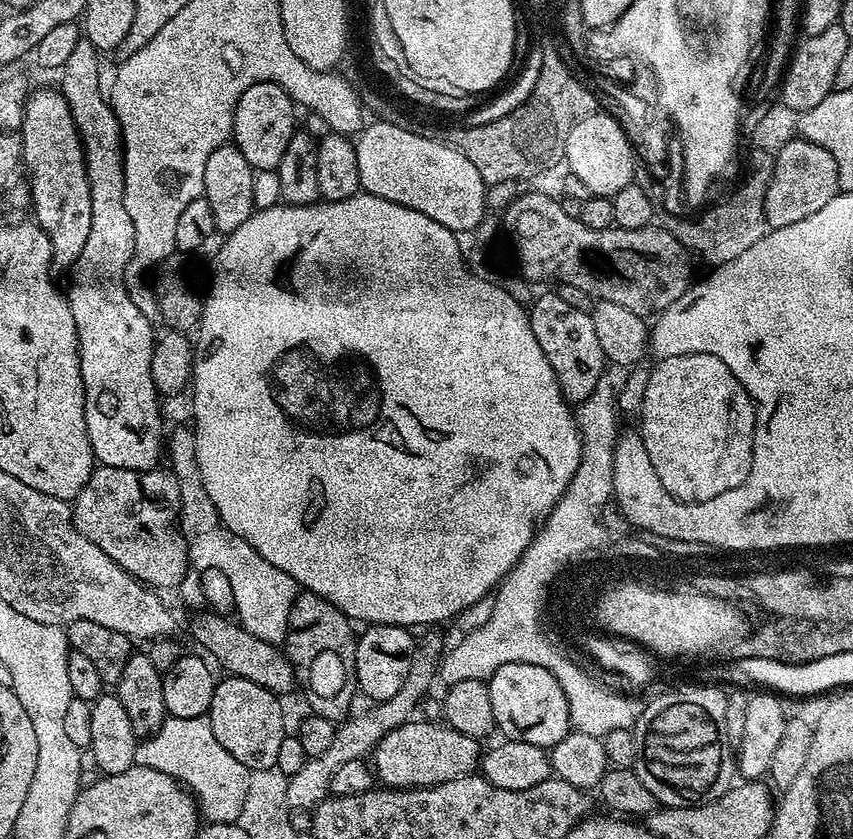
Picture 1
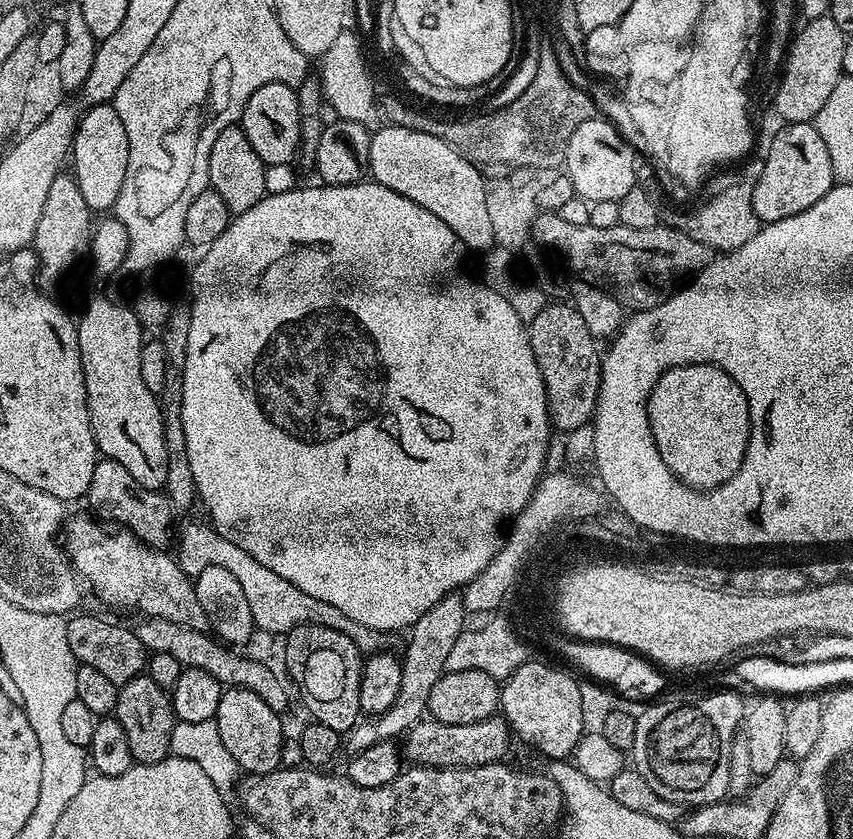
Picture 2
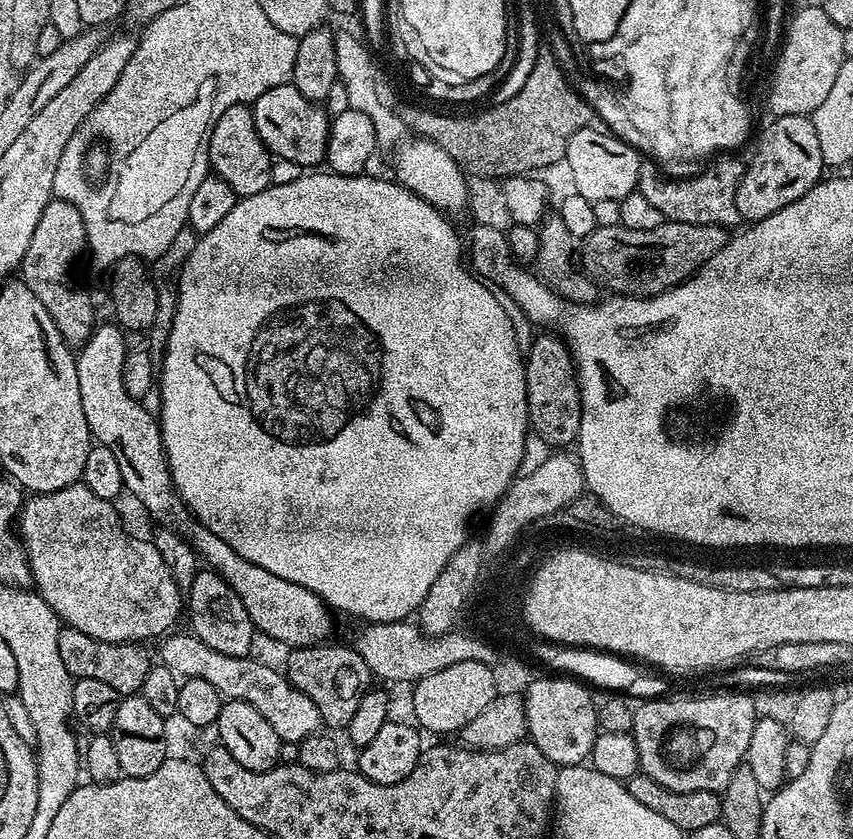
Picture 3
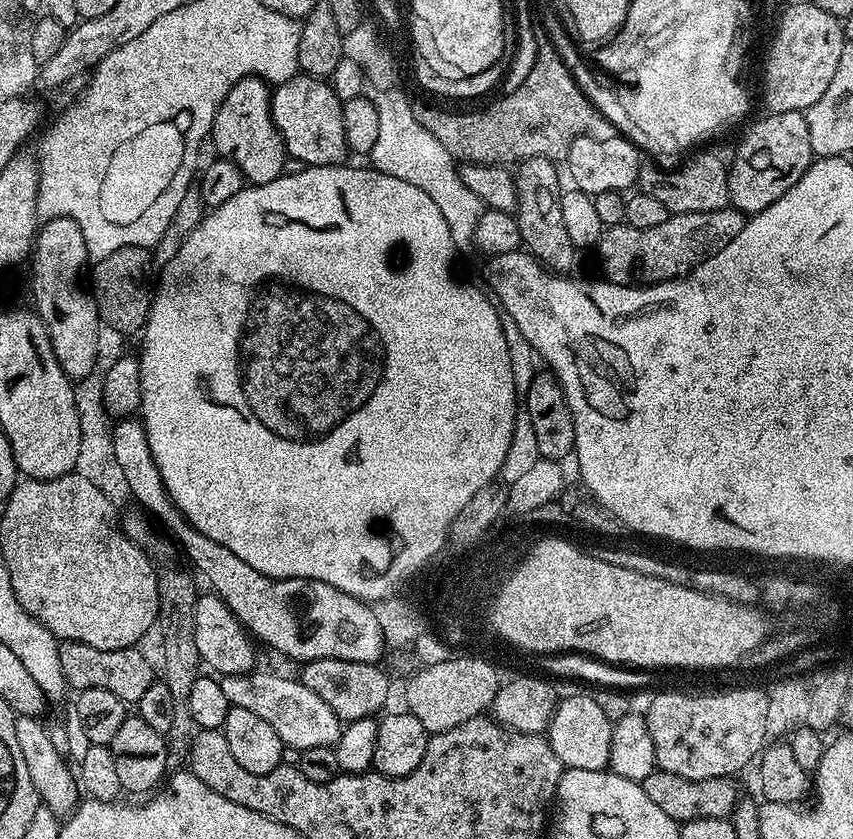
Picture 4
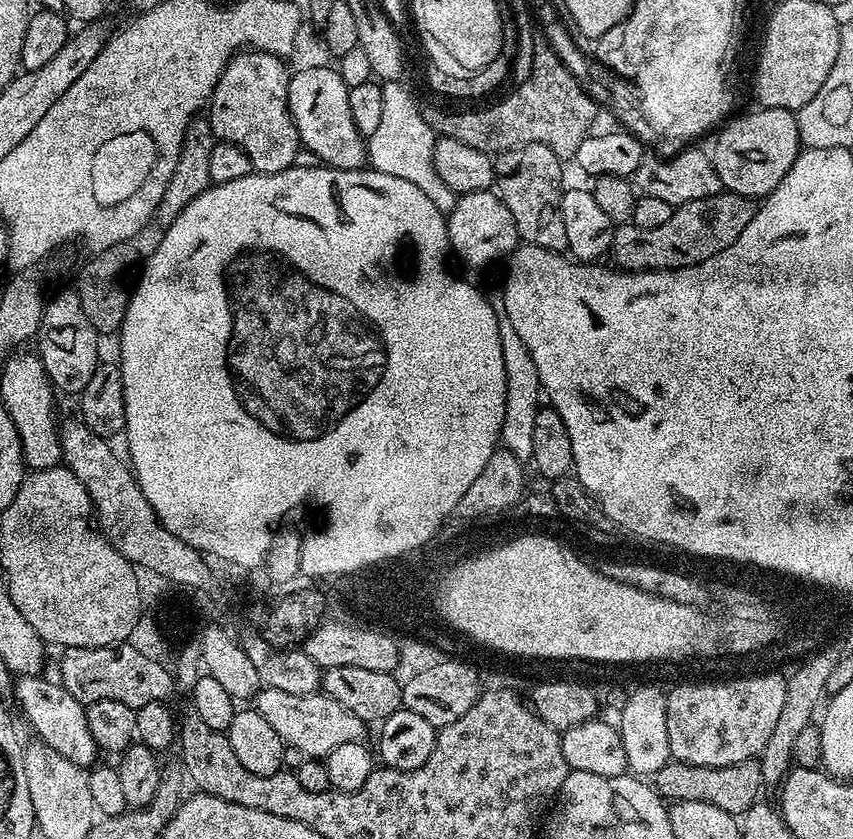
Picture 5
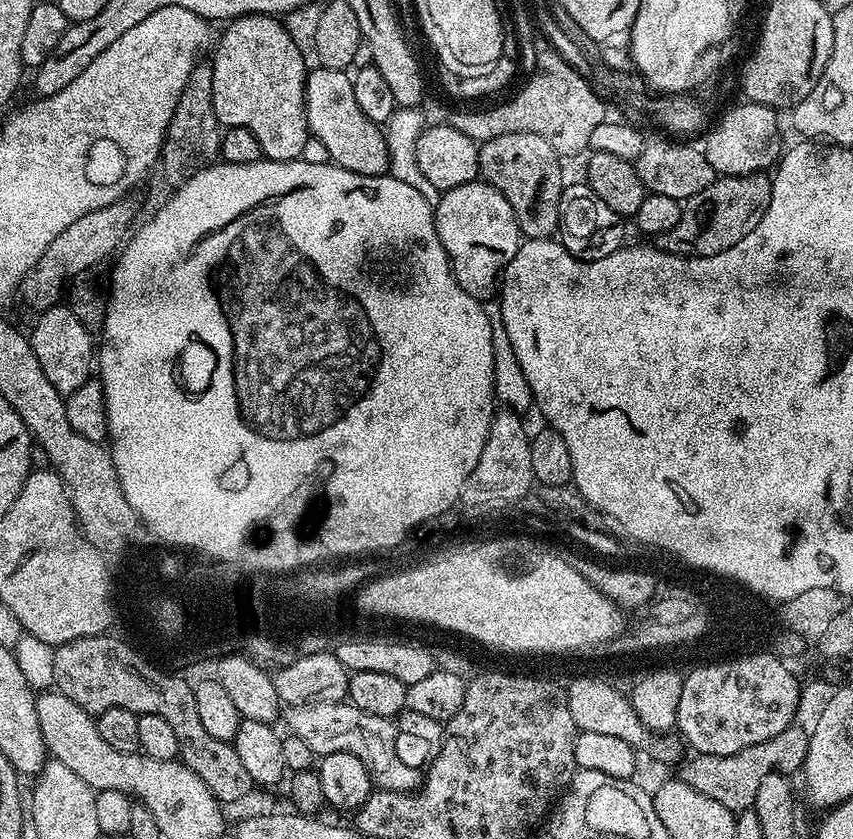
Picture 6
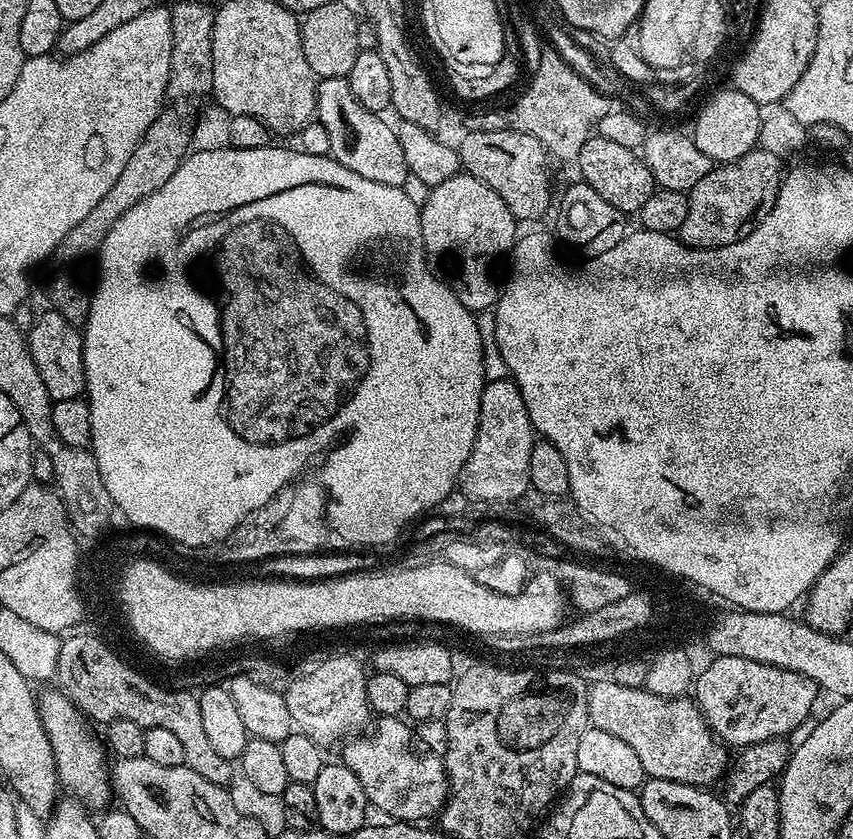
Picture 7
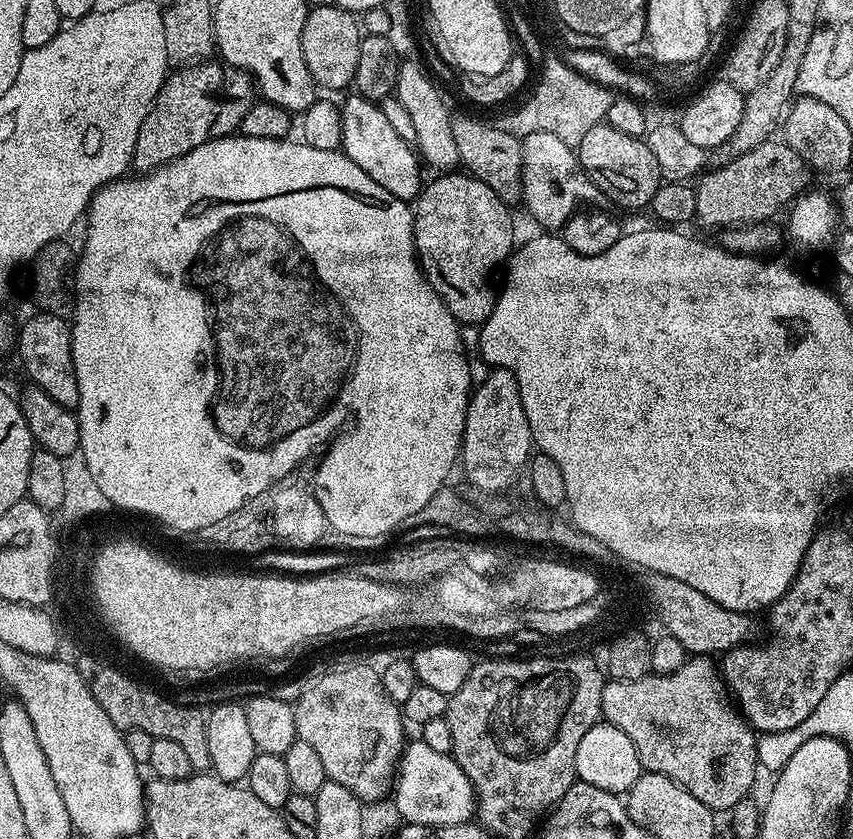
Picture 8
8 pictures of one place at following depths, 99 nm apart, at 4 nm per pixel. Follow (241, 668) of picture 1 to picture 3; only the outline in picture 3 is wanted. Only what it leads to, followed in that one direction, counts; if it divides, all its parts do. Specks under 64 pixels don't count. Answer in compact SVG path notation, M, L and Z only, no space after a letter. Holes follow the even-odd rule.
M83 482L62 490L29 495L20 509L18 535L24 555L28 557L30 580L33 585L36 583L34 588L38 595L67 627L111 644L155 641L171 633L176 619L179 616L181 619L182 589L171 576L170 567L163 562L153 541L131 536L124 529L114 505L111 499L98 497Z

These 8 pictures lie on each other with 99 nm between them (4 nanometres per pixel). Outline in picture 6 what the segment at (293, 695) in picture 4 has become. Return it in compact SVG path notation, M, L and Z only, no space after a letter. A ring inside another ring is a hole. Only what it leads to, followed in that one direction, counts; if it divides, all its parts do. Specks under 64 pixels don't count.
M351 702L298 704L287 709L286 720L287 716L287 731L291 735L302 738L302 742L306 742L306 746L310 746L313 757L319 758L326 754L334 754L335 752L354 754L354 758L358 758L358 762L362 762L362 766L366 766L373 785L385 792L410 792L420 787L422 783L421 769L406 766L404 757L398 754L396 749L398 739L396 725L392 720L382 718L378 714L366 714L366 710L358 710L358 706L354 706Z

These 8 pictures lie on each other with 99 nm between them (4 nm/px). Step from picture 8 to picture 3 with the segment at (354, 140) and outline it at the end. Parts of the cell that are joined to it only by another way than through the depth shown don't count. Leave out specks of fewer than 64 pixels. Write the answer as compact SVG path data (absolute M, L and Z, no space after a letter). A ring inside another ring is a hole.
M291 82L266 90L266 94L262 94L251 105L251 110L258 138L262 138L273 157L298 162L306 170L325 163L330 117L319 103L307 100Z

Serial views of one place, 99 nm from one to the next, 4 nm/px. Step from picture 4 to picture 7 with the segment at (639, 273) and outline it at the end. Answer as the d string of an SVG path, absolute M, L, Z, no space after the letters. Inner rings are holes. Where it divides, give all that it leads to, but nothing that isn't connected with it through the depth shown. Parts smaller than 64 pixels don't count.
M757 146L734 162L713 166L688 193L686 222L682 222L679 239L691 248L721 248L746 238L774 210L785 173L780 164L781 157Z

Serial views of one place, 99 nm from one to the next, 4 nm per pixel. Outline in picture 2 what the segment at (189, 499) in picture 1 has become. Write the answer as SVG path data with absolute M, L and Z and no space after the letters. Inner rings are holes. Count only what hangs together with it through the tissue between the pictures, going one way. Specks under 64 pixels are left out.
M185 521L182 525L180 542L176 550L177 564L183 572L194 580L208 566L221 566L234 574L234 579L242 585L242 591L246 594L246 602L250 606L253 625L264 632L280 632L286 634L299 624L317 624L318 626L330 626L330 630L338 630L354 642L354 646L361 654L379 652L385 647L385 633L374 630L370 626L362 626L362 622L354 622L342 610L330 606L326 602L318 602L318 598L310 598L310 594L302 594L298 586L286 582L286 578L278 578L274 570L266 570L262 562L250 558L246 550L234 546L234 542L222 538L211 525L200 522Z

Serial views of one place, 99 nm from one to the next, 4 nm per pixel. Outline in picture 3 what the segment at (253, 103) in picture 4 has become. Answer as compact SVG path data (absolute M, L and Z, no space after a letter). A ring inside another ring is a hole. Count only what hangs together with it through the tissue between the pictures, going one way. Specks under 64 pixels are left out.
M235 104L214 122L208 147L208 163L211 171L217 176L226 178L234 186L237 197L258 194L272 183L271 168L274 157L267 146L258 138L254 126L254 114L247 104Z

